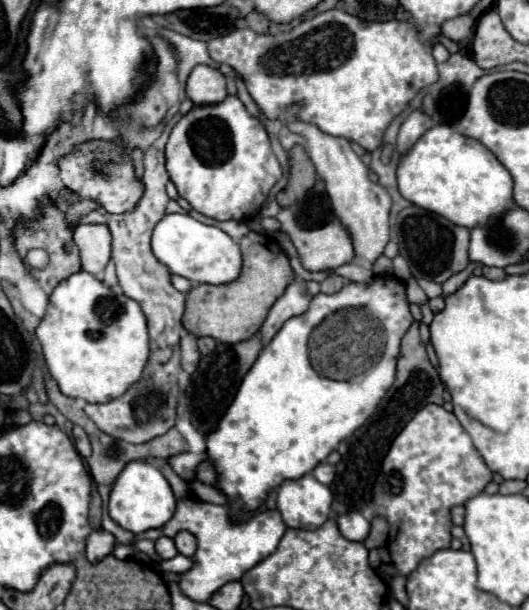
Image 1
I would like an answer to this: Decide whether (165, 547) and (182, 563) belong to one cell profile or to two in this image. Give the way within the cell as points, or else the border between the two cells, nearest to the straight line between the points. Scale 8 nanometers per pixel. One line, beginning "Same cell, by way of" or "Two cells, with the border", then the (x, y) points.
Two cells, with the border (161, 559), (169, 560), (174, 558), (174, 556), (177, 556), (179, 553)

